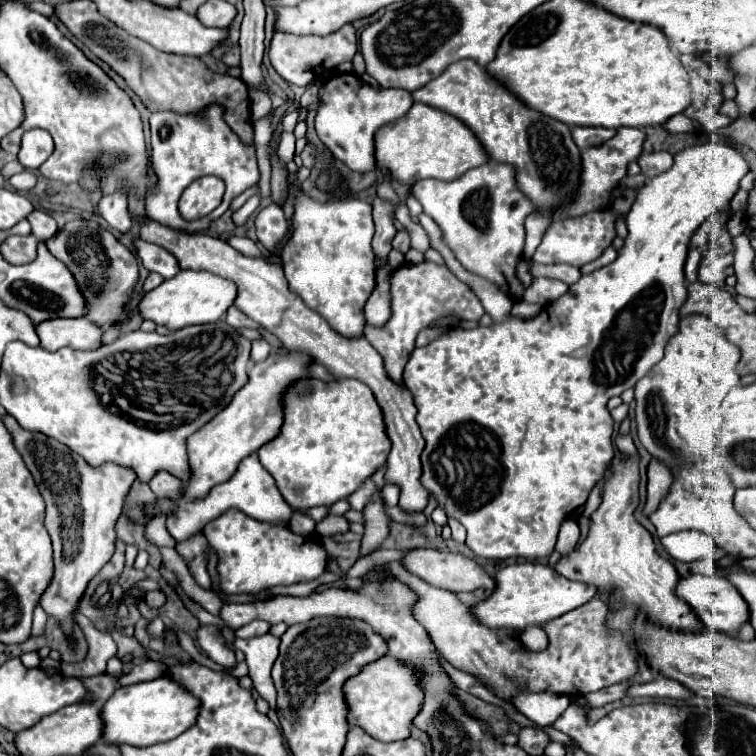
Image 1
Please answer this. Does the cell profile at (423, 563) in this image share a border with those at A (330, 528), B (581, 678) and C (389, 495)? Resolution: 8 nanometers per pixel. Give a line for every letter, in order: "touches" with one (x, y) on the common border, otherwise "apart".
A: apart
B: touches (424, 579)
C: apart

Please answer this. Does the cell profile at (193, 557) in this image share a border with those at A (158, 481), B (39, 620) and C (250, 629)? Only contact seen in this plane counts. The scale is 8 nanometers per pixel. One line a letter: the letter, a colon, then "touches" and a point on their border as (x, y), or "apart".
A: apart
B: apart
C: apart

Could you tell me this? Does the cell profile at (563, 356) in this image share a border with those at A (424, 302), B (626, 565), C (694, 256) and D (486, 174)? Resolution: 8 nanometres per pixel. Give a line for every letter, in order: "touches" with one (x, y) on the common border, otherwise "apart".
A: touches (468, 288)
B: touches (614, 458)
C: touches (684, 265)
D: touches (460, 261)

